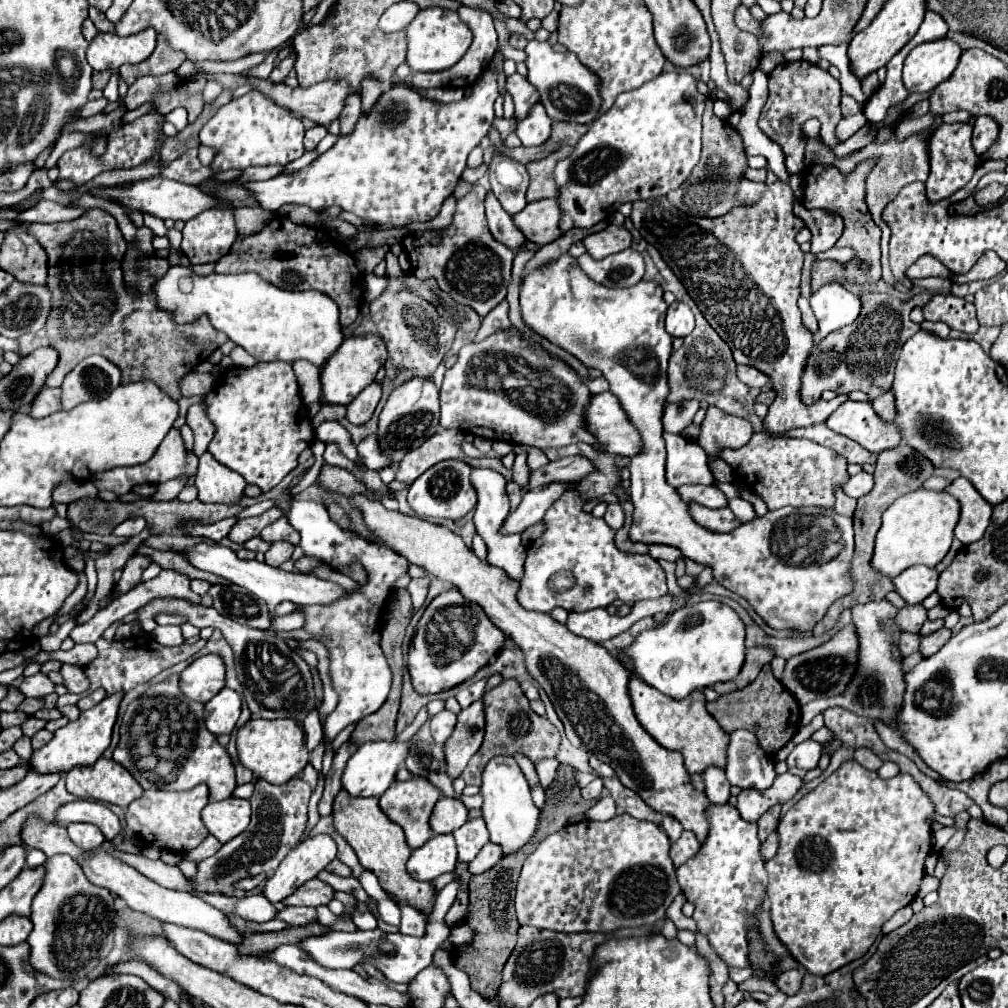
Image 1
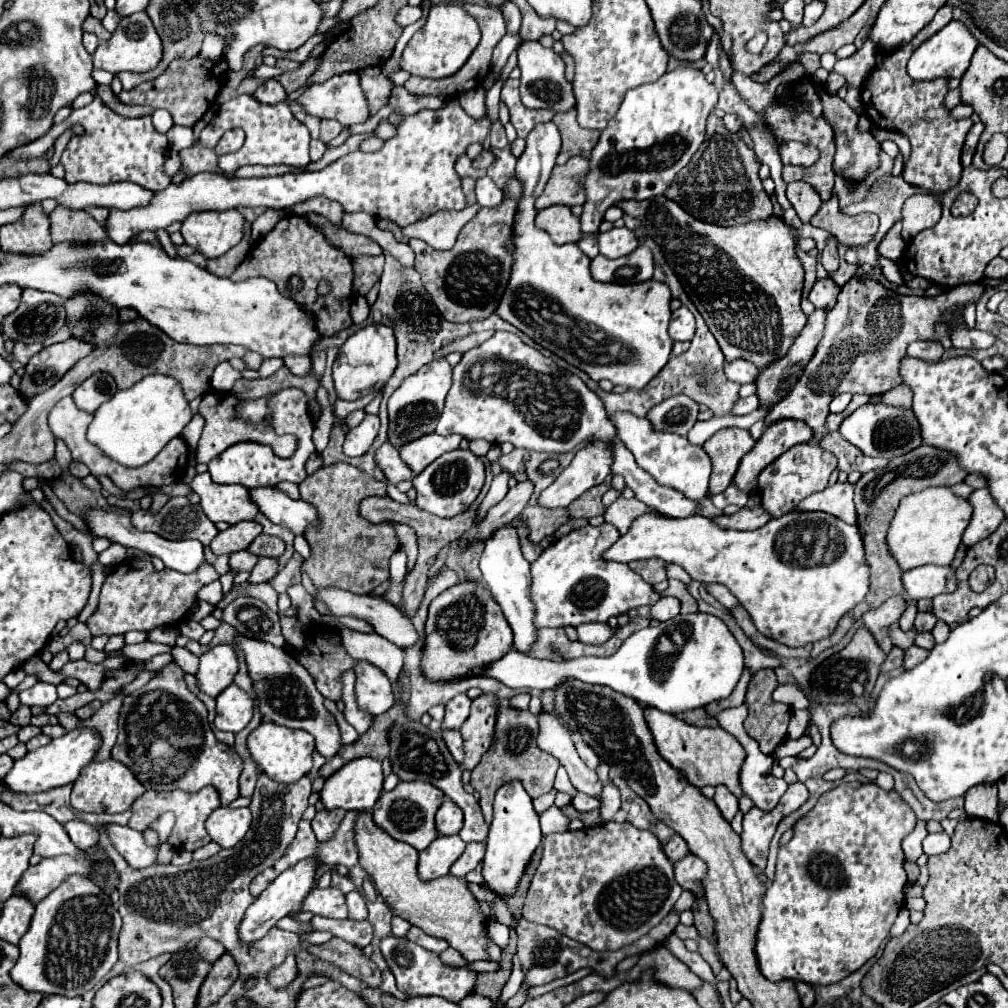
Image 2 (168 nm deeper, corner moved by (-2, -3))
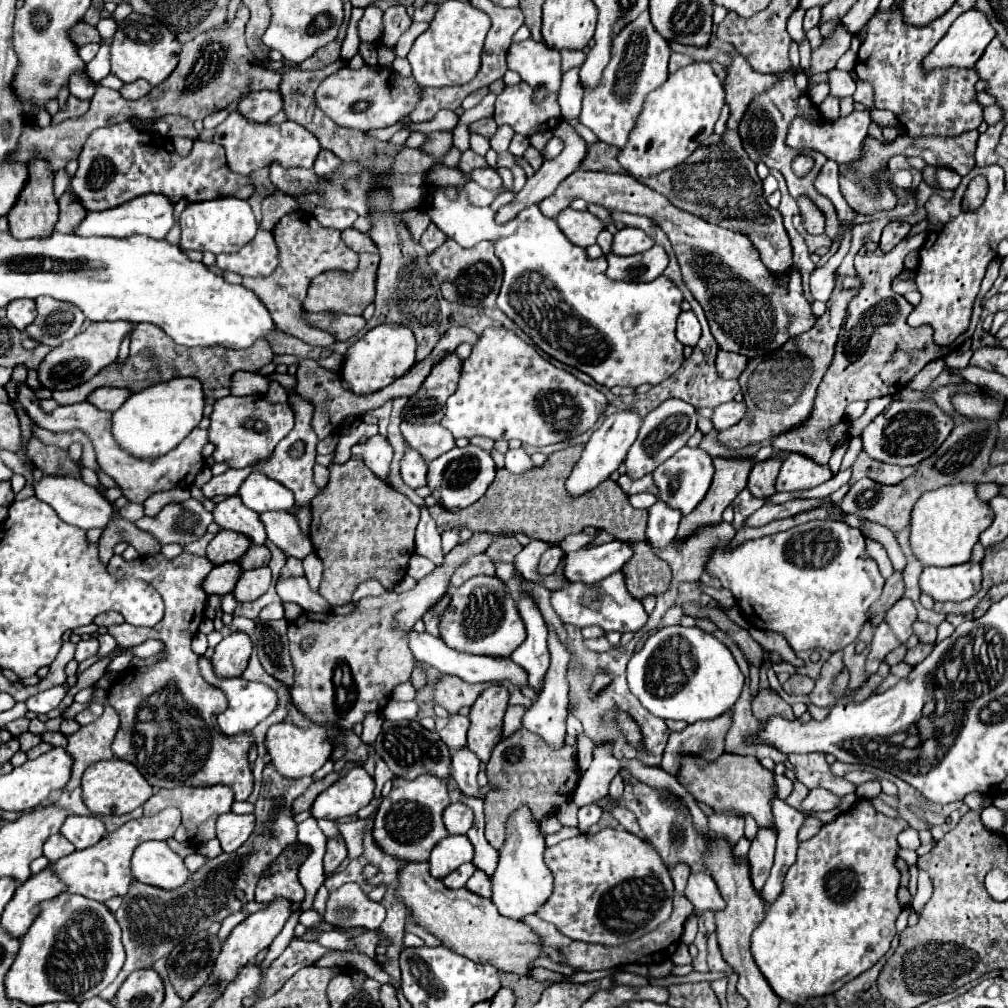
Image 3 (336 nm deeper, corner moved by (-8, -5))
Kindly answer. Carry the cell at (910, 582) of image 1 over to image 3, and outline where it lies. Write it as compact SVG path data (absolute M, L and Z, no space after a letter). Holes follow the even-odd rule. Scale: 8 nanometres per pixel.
M962 563L954 567L924 567L918 585L934 601L966 601L980 591L980 565Z

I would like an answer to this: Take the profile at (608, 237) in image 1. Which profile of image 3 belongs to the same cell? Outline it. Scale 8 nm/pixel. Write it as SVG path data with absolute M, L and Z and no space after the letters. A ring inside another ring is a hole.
M624 227L614 235L612 241L612 253L614 255L636 255L644 253L654 245L654 241L640 229Z

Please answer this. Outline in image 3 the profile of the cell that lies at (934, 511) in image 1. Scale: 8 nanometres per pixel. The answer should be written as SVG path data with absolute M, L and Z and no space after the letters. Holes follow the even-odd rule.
M972 483L944 485L936 491L924 493L914 509L910 521L910 547L918 561L928 567L950 567L970 559L972 547L978 543L978 535L992 523L994 513L986 501L980 501Z

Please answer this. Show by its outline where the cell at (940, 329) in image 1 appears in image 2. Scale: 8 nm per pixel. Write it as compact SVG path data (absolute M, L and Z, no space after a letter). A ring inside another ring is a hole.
M916 341L908 347L908 357L916 357L922 359L926 363L936 363L940 361L944 349L940 343L924 343L924 341Z

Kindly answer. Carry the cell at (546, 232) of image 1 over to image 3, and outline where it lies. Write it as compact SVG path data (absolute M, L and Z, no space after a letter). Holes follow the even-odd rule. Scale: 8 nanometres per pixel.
M570 207L564 209L562 213L558 213L556 223L558 223L560 231L570 239L570 243L580 245L580 247L588 247L588 245L596 243L596 235L604 227L604 223L598 221L592 213L574 211Z

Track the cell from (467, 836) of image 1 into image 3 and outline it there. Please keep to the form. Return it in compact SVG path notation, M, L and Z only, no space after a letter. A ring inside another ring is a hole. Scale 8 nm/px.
M466 863L466 865L460 865L454 873L450 873L448 877L444 877L442 881L444 881L444 885L446 887L450 887L450 889L460 889L460 887L464 887L466 885L466 881L474 875L474 865L472 863Z

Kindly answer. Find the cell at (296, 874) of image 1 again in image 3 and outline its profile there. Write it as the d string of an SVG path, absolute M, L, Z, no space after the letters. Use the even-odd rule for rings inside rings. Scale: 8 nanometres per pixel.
M272 899L264 909L256 911L254 915L248 915L240 925L236 925L236 929L222 943L222 953L216 959L214 973L212 973L212 981L230 983L236 977L236 973L238 973L240 967L244 967L246 963L254 961L254 957L274 941L274 937L282 931L284 923L288 921L290 915L292 915L292 901Z

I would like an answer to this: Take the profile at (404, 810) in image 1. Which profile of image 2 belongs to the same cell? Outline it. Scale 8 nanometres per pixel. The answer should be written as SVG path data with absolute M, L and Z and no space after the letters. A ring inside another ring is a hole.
M400 781L392 791L380 795L380 799L376 801L376 805L372 809L372 819L392 839L404 841L404 843L412 845L414 849L422 851L438 837L438 831L434 827L434 815L436 815L438 807L442 805L442 801L444 801L444 793L438 787L432 787L430 783Z

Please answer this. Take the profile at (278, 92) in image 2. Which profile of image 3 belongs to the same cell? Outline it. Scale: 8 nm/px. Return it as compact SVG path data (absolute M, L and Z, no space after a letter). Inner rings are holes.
M254 91L244 97L238 105L238 111L250 121L266 123L278 111L282 111L282 93L278 91Z

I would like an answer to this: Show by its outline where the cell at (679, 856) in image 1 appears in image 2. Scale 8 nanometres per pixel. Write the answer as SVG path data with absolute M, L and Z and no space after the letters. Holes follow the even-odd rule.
M692 853L684 859L674 863L674 875L676 883L684 889L694 893L696 897L704 895L704 877L706 877L706 865L702 859L696 859Z

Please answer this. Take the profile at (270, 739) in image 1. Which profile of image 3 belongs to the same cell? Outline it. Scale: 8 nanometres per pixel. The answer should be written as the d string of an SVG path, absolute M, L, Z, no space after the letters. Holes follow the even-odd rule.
M282 721L278 725L272 725L268 729L264 745L266 745L266 751L272 759L272 765L278 769L278 773L282 777L290 777L290 779L314 775L330 759L330 753L332 753L332 745L330 745L328 735L322 727L302 729L290 721Z

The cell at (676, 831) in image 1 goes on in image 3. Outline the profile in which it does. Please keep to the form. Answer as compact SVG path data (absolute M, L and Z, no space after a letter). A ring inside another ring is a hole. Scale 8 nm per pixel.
M676 865L670 869L670 875L672 875L672 881L674 881L674 887L676 891L684 891L686 887L686 881L688 881L688 875L690 875L690 867L688 865Z

